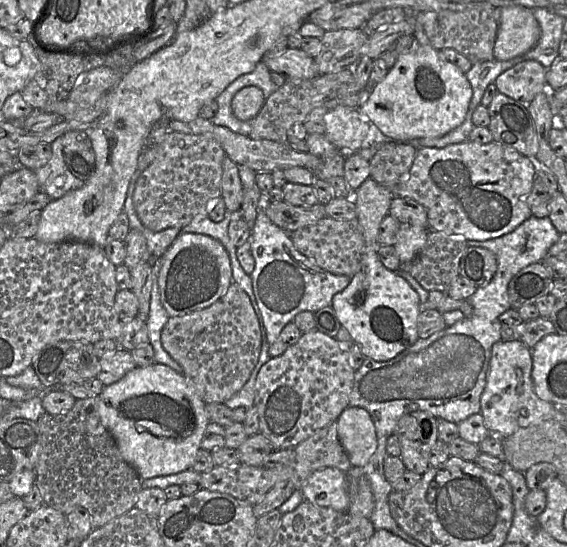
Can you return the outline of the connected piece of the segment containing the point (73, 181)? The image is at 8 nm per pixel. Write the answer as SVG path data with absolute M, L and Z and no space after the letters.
M62 137L51 144L52 156L49 162L33 170L40 186L39 192L46 193L52 200L63 197L67 192L80 189L85 182L76 178L67 168L64 161Z

